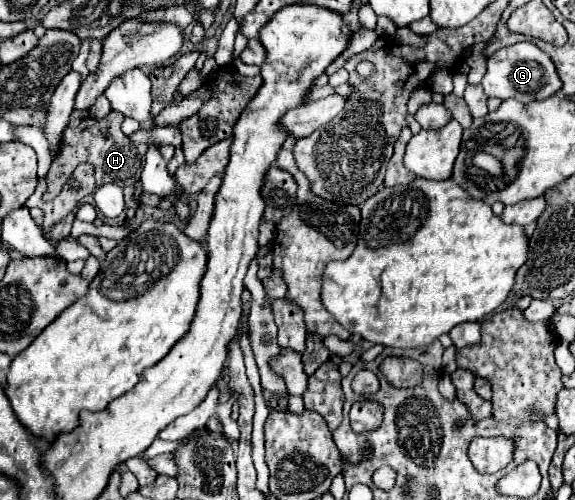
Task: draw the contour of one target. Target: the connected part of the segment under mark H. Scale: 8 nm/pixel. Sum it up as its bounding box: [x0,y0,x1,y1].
[43,111,147,209]

